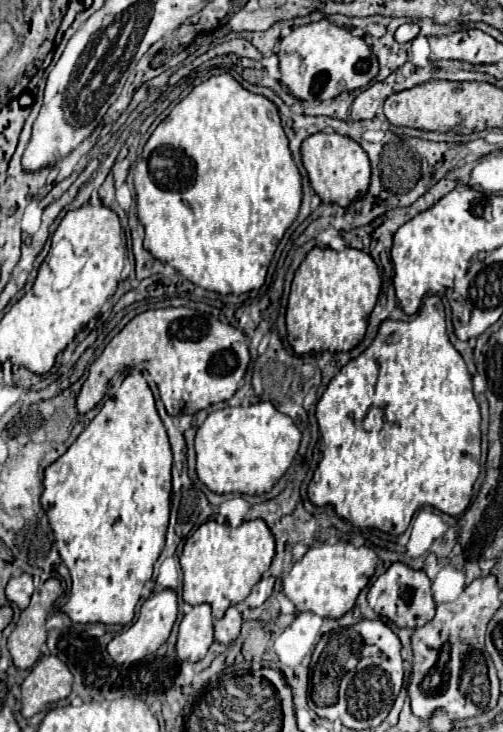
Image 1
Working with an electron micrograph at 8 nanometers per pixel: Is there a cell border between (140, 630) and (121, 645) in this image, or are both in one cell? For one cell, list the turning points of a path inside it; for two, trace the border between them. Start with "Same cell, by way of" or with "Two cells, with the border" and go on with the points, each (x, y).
Same cell, by way of (131, 641)

